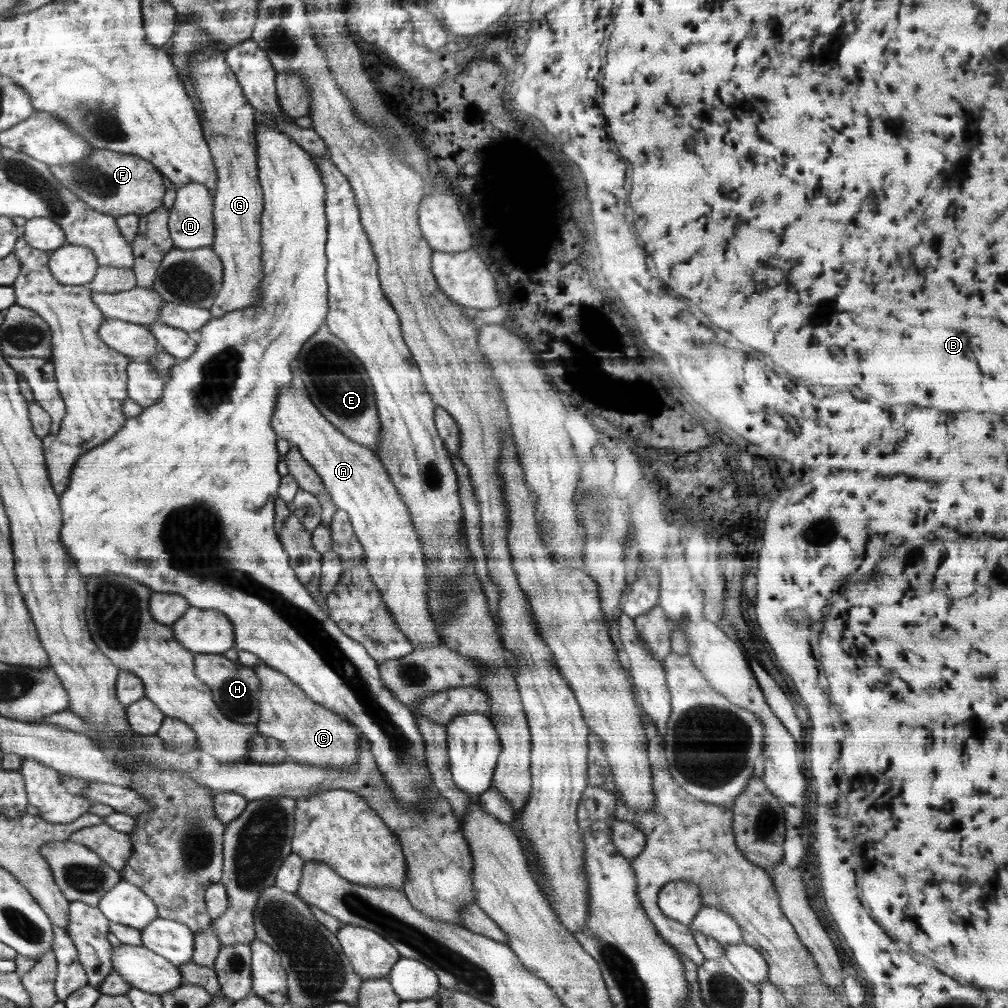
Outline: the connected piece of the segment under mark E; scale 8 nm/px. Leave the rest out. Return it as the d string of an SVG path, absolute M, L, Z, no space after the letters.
M322 324L298 353L300 378L314 407L326 420L340 429L350 440L373 451L378 450L381 424L376 410L374 389L364 365L346 346L338 336L329 332L326 324Z

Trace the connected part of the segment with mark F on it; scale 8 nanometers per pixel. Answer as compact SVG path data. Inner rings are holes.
M93 149L92 154L78 164L49 165L56 170L56 179L70 189L90 207L100 212L110 213L116 219L127 214L139 217L163 205L166 186L163 174L149 160L136 155L125 155L114 151Z

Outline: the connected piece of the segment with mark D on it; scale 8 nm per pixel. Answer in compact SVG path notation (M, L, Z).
M190 183L176 189L168 220L175 248L210 247L215 237L213 196L204 184Z

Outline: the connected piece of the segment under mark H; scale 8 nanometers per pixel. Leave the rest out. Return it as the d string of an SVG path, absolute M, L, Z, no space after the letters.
M197 653L194 666L196 677L212 691L216 705L226 717L240 724L256 725L260 718L260 679L254 666L242 665L238 659L232 661L220 653Z

